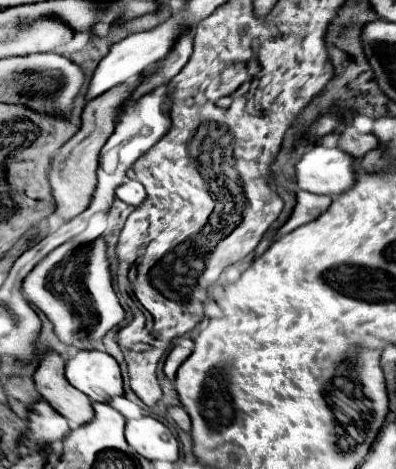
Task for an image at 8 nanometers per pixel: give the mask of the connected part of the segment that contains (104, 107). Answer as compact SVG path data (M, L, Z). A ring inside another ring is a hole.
M133 80L123 82L123 84L107 90L105 94L97 96L95 100L91 100L83 108L79 132L53 158L49 180L51 180L51 188L53 188L53 198L57 202L55 214L59 218L71 220L71 218L79 216L83 210L87 210L87 206L91 204L91 198L95 194L95 184L97 184L97 158L99 158L99 150L103 148L107 138L111 136L111 132L115 128L117 108L119 108L121 100L127 98L131 88L133 88Z

